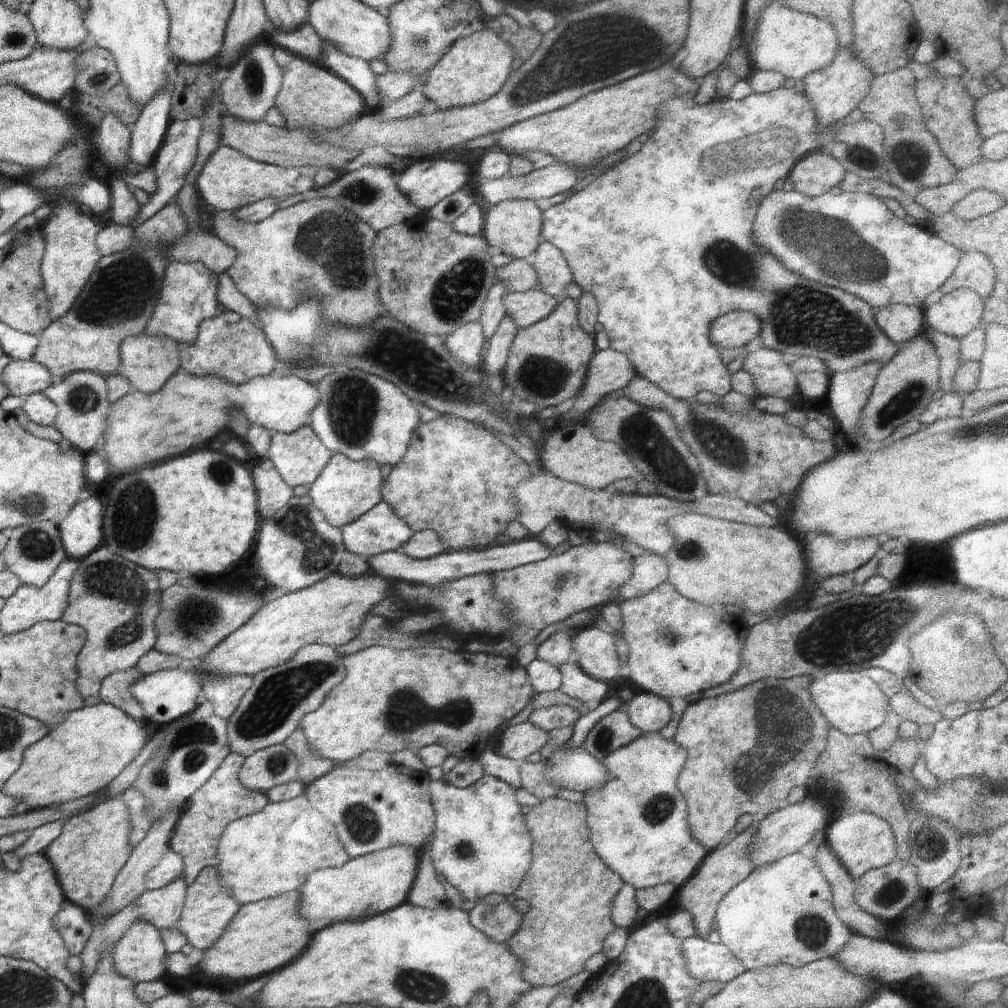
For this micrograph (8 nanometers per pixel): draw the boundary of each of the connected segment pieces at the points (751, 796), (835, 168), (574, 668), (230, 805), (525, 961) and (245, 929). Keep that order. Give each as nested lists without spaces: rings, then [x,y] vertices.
[[[804,675],[786,680],[757,680],[738,691],[715,697],[702,696],[685,708],[673,736],[676,744],[687,752],[678,788],[687,802],[687,821],[693,839],[708,852],[727,841],[727,835],[742,815],[764,818],[776,810],[777,806],[772,803],[787,798],[794,787],[806,788],[806,782],[816,776],[815,764],[826,748],[827,733],[832,726],[812,700],[809,689],[812,679],[812,676]]]
[[[820,150],[800,158],[788,177],[796,191],[815,197],[838,186],[845,177],[845,170],[827,150]]]
[[[567,662],[562,663],[558,668],[561,674],[561,685],[559,690],[562,691],[564,694],[567,694],[569,697],[575,698],[581,703],[590,702],[590,700],[602,703],[611,695],[610,690],[608,689],[607,682],[592,678],[592,676],[586,674],[578,666],[578,664]]]
[[[230,751],[216,772],[192,794],[184,805],[169,846],[170,850],[184,857],[182,876],[185,878],[187,888],[203,868],[217,867],[220,864],[216,848],[220,845],[220,838],[228,824],[242,816],[260,812],[269,803],[265,793],[253,791],[240,782],[239,772],[244,761],[242,755]]]
[[[548,797],[541,804],[533,806],[525,819],[533,838],[532,862],[514,894],[518,899],[526,899],[530,910],[522,914],[520,928],[505,944],[521,960],[521,975],[525,981],[533,987],[554,986],[580,975],[586,960],[603,949],[603,940],[616,928],[611,919],[611,906],[624,882],[617,872],[608,868],[592,846],[586,805],[583,802],[574,803],[558,797]]]
[[[298,891],[244,903],[232,917],[227,931],[207,950],[199,962],[202,976],[228,978],[260,978],[291,963],[307,947],[318,924],[299,913],[301,894]]]

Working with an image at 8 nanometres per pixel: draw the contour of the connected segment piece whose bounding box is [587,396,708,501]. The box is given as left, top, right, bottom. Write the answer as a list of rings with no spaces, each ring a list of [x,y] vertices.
[[[606,396],[588,414],[587,423],[601,441],[615,442],[627,450],[631,461],[657,486],[660,495],[693,501],[708,494],[697,458],[682,440],[679,428],[668,413],[646,408],[627,396],[614,399]]]

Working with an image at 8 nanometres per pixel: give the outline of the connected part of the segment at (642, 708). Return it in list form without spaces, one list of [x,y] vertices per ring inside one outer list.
[[[654,693],[634,695],[623,709],[628,713],[630,722],[644,735],[658,733],[672,716],[670,700]]]

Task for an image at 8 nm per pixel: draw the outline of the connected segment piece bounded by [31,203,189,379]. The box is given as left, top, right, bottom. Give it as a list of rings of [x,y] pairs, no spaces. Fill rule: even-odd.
[[[167,204],[147,221],[133,229],[135,244],[127,251],[103,255],[91,275],[87,286],[83,288],[78,300],[62,319],[56,319],[38,335],[39,343],[32,360],[43,364],[53,378],[63,378],[76,371],[98,371],[101,375],[116,375],[121,364],[120,348],[124,339],[144,333],[146,326],[158,304],[162,290],[163,276],[168,261],[163,256],[163,248],[182,236],[188,228],[188,220],[182,209],[176,204]]]

